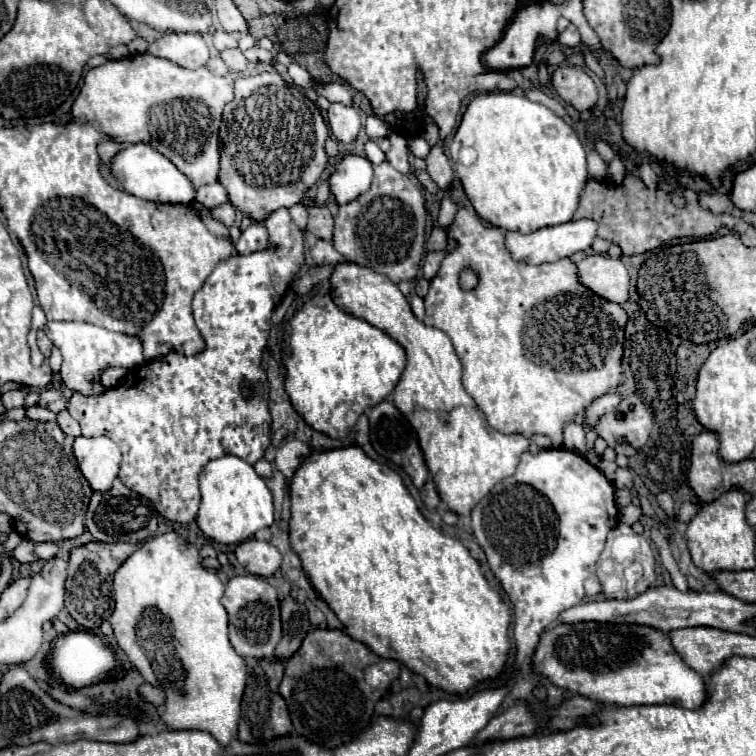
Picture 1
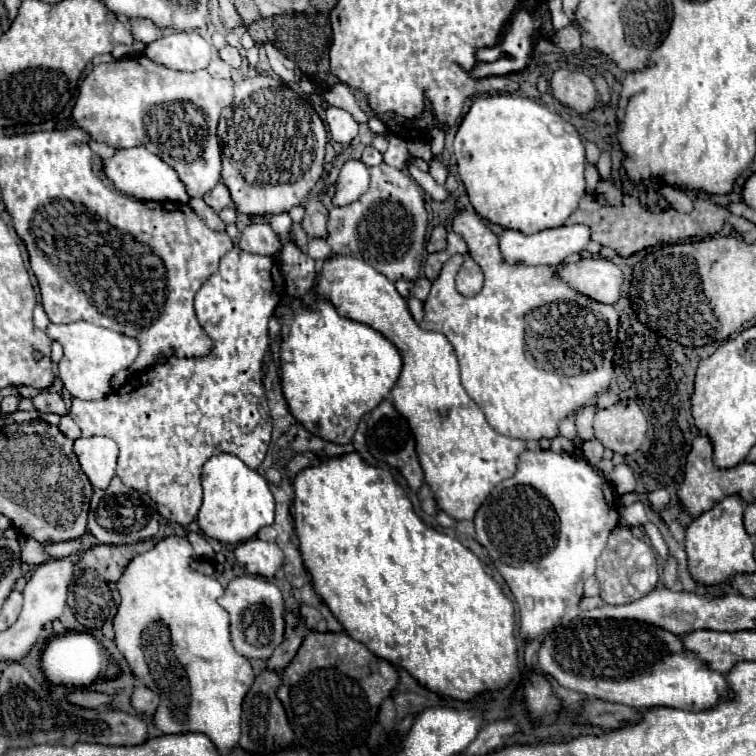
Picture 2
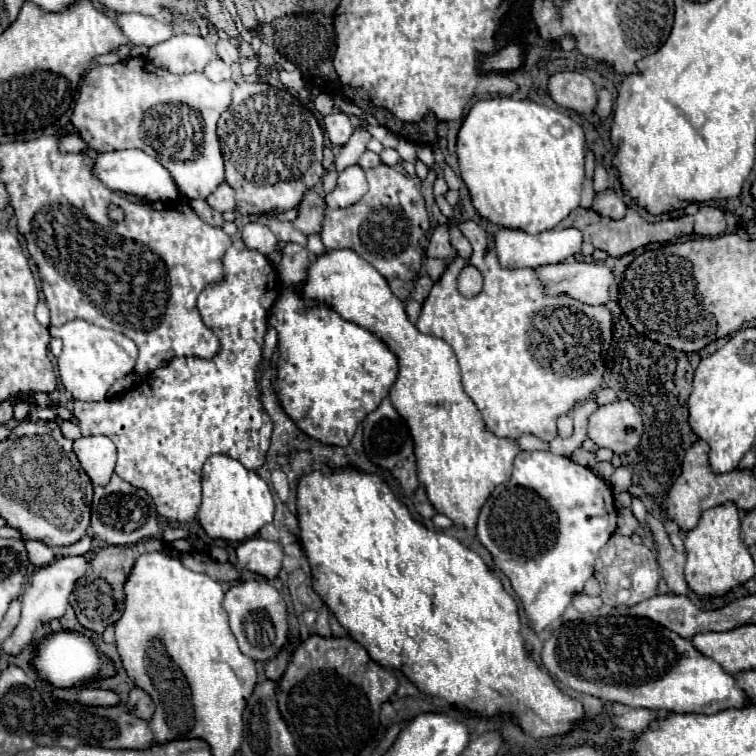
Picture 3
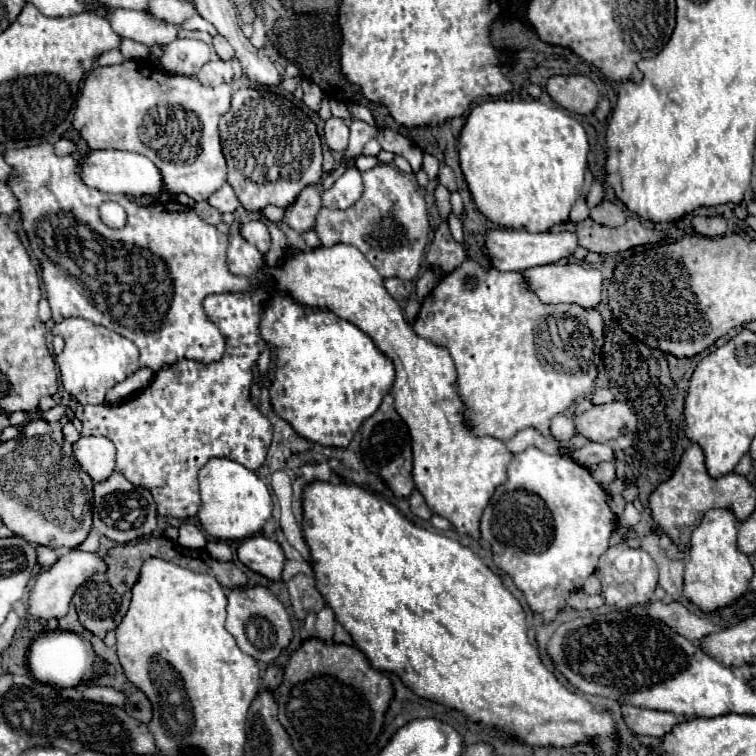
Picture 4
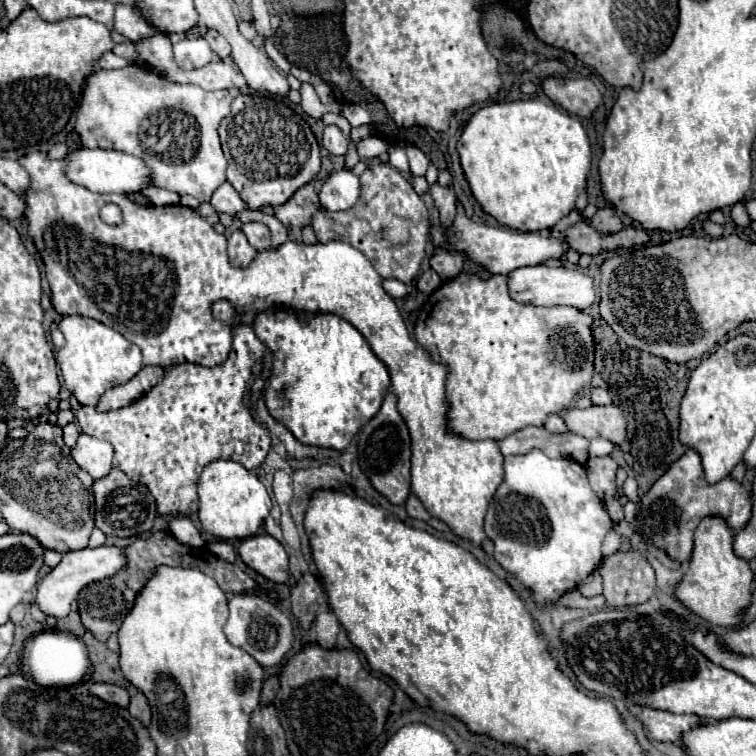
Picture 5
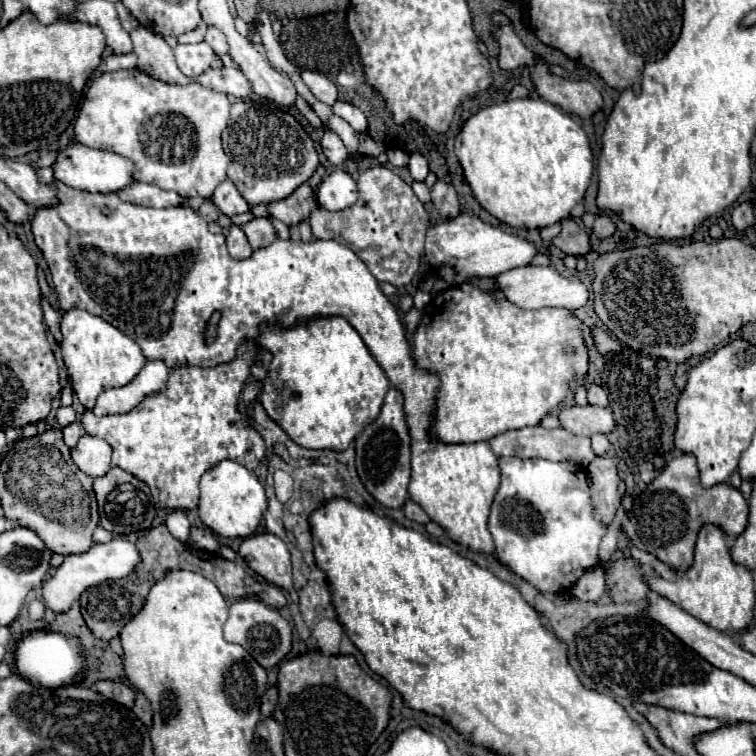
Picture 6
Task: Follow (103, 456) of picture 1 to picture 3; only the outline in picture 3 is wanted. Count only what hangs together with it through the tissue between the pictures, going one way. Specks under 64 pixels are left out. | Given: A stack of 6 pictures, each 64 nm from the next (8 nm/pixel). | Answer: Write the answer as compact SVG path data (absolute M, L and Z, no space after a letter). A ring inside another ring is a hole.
M88 436L74 442L74 454L80 460L80 466L90 476L92 484L104 486L114 474L116 446L106 436Z

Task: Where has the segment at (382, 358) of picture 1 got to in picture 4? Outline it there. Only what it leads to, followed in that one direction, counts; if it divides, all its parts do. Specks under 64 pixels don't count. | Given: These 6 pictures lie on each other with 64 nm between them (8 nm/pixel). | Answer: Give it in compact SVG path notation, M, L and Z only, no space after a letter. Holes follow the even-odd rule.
M284 292L274 294L274 298L264 308L260 320L260 332L262 338L270 342L272 348L278 350L276 378L270 388L274 412L286 422L290 422L300 436L318 442L322 446L346 448L354 432L360 428L360 424L378 410L382 398L390 392L390 386L394 382L392 360L384 352L380 352L372 342L372 338L354 324L338 318L330 310L308 310Z

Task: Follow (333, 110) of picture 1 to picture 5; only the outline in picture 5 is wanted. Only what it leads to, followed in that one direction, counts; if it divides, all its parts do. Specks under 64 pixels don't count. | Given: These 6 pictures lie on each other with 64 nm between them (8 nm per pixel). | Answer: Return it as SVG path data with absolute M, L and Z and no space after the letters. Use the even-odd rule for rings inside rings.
M326 126L324 128L324 138L322 138L322 146L334 154L334 156L344 156L348 150L348 136L338 128L338 126Z

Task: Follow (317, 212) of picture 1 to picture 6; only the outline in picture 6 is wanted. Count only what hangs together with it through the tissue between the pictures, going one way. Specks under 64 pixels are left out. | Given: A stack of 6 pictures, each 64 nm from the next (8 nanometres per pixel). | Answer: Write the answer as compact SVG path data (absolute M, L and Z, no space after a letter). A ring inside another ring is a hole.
M302 184L288 198L272 202L268 206L268 212L270 212L270 216L274 216L276 220L280 220L288 226L298 226L316 208L318 208L318 202L316 202L314 190L310 188L310 184Z

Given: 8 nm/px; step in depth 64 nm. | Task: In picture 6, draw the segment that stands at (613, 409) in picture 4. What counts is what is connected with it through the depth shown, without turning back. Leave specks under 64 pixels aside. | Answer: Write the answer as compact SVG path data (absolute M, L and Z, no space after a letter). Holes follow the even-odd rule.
M568 406L560 410L558 418L562 428L576 436L610 434L616 426L612 410L600 406Z

